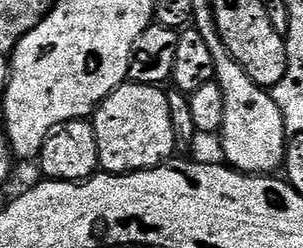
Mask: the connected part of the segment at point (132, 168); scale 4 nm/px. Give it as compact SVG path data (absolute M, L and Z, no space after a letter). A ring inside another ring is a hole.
M124 82L100 102L93 113L93 123L99 167L104 173L144 172L147 168L168 163L176 155L173 120L167 93L162 87Z

